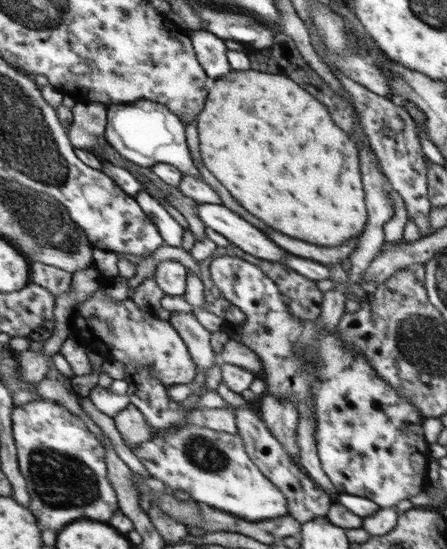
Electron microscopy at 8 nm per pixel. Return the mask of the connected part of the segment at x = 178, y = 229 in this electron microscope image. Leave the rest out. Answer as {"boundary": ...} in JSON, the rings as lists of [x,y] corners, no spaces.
{"boundary":[[[142,190],[136,198],[149,213],[150,219],[154,219],[154,223],[157,223],[166,243],[174,247],[183,247],[187,237],[186,227],[149,190]]]}

